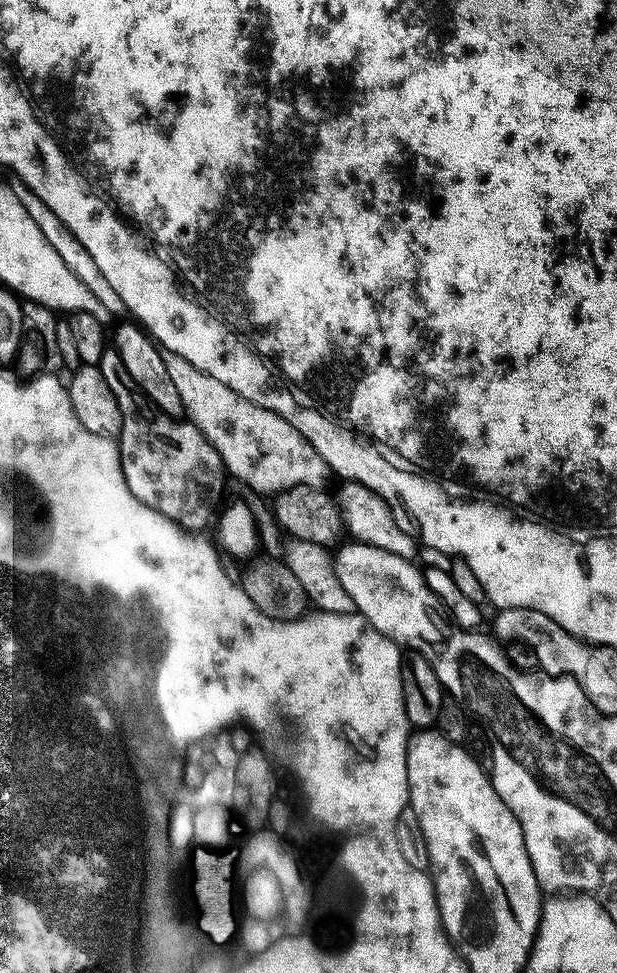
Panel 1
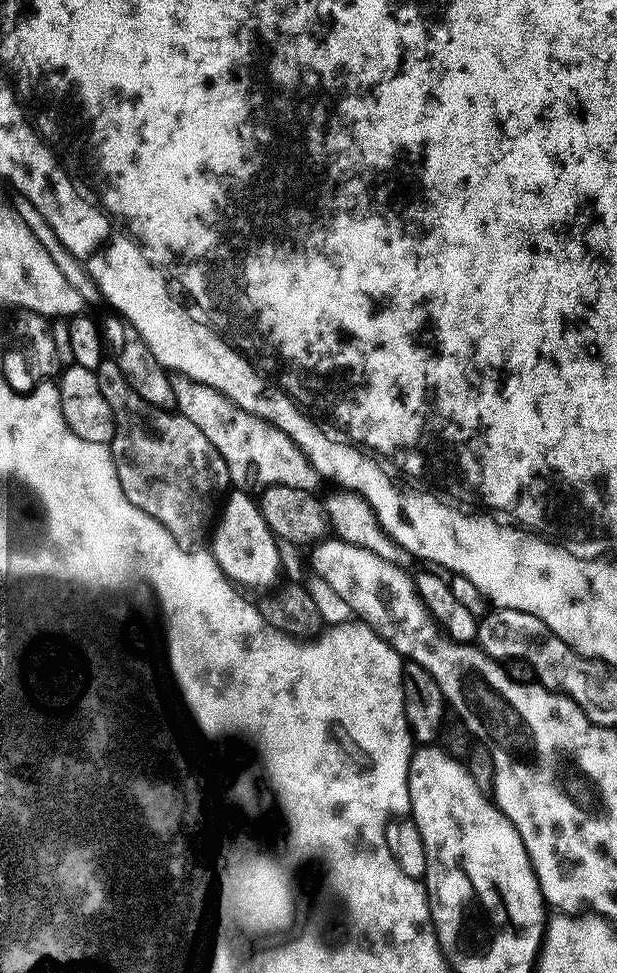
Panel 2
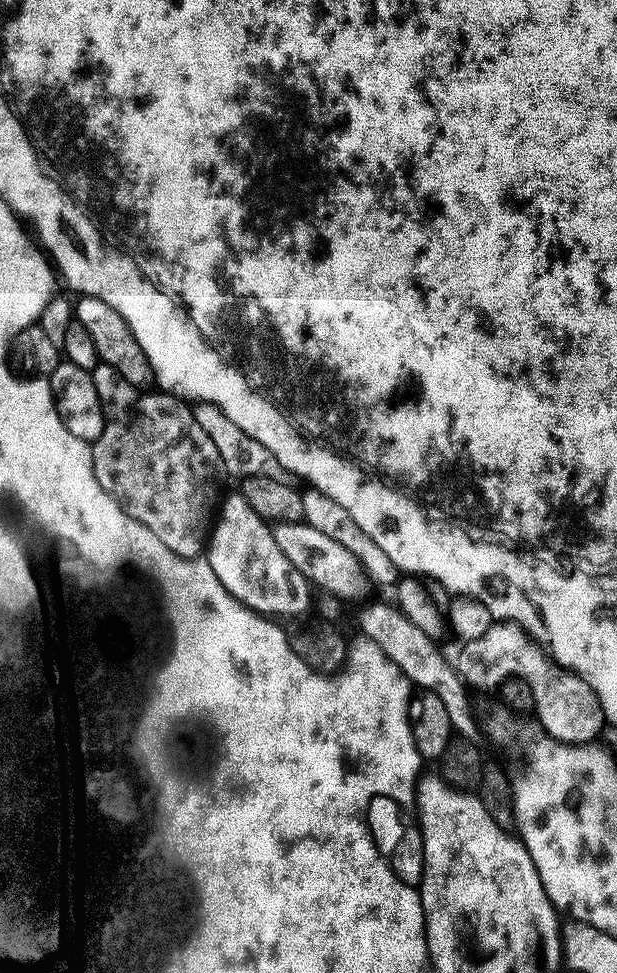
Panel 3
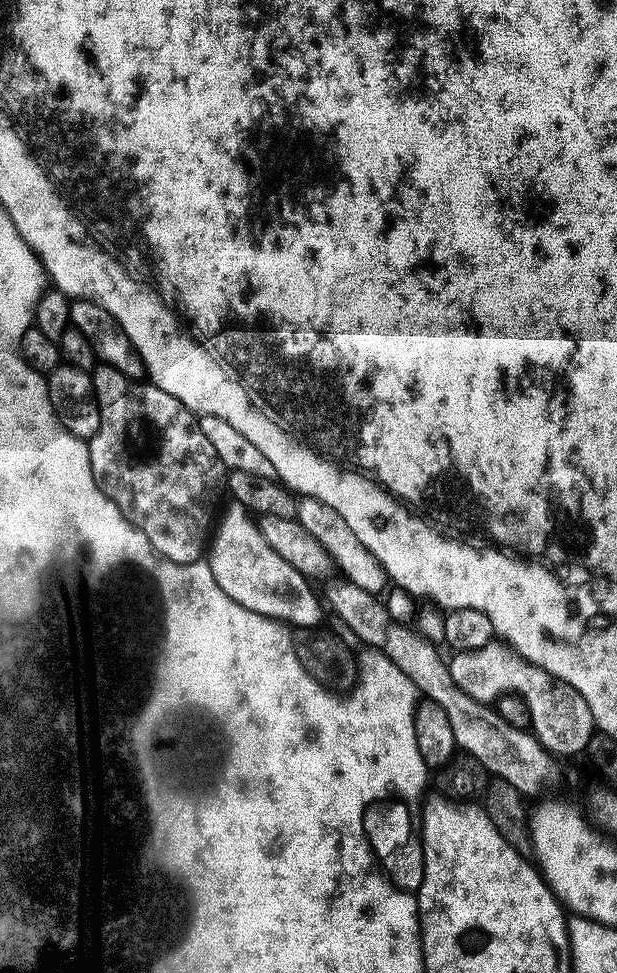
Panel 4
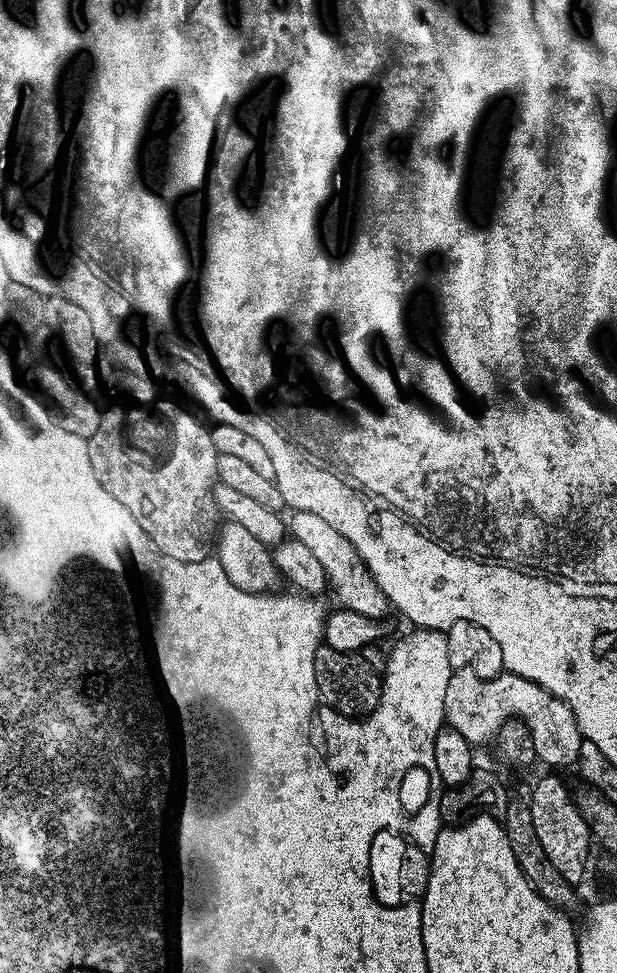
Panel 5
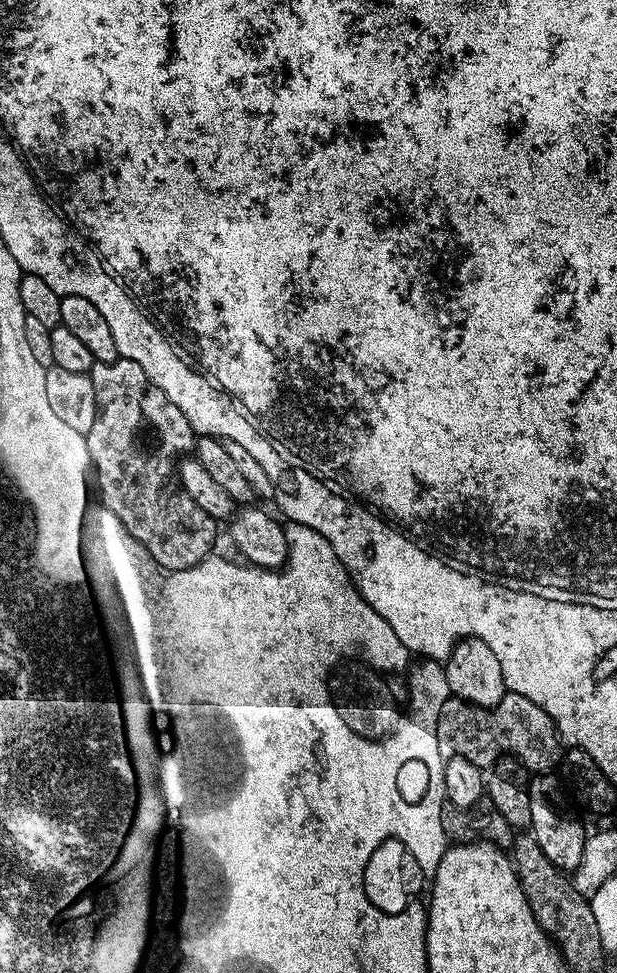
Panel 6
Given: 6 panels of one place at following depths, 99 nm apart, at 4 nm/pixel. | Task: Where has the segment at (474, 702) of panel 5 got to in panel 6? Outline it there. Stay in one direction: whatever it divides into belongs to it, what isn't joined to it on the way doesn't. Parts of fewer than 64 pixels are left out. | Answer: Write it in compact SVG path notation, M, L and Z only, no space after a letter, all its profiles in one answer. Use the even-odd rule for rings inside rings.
M505 691L503 698L493 708L477 708L464 701L450 698L442 706L438 714L438 750L445 758L459 758L469 760L471 764L491 766L507 754L516 757L529 773L551 773L559 765L562 759L562 741L556 732L556 723L530 698L526 698L517 692Z

